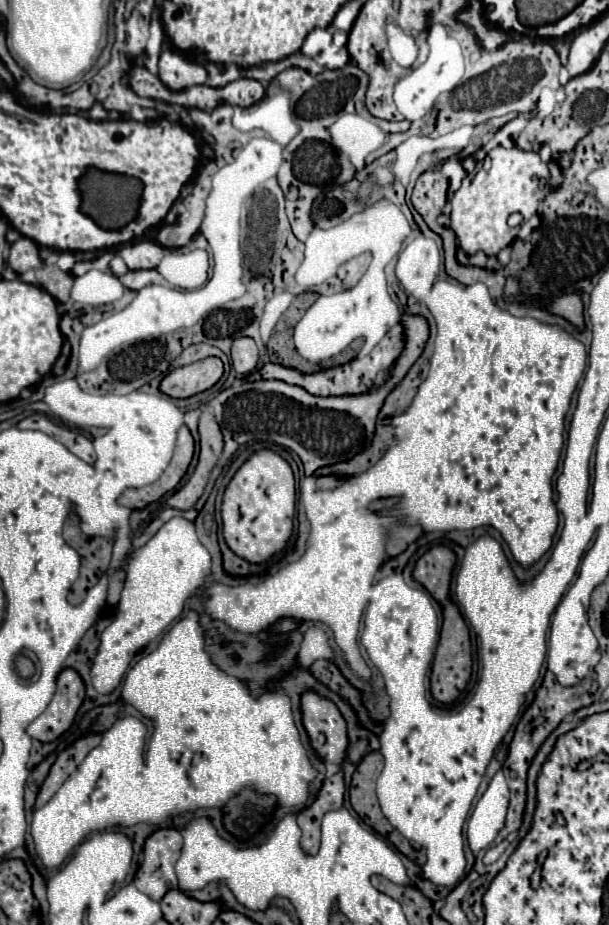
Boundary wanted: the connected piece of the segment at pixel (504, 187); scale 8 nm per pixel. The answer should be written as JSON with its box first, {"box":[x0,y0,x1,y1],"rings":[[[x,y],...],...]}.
{"box":[451,147,551,255],"rings":[[[495,147],[491,159],[487,157],[487,161],[477,163],[451,199],[451,227],[467,255],[477,251],[497,255],[505,249],[517,235],[517,229],[507,225],[509,215],[521,213],[525,219],[537,215],[539,203],[551,191],[549,181],[549,165],[541,161],[539,153],[523,151],[519,147]]]}

